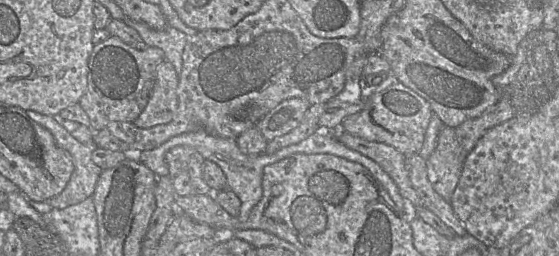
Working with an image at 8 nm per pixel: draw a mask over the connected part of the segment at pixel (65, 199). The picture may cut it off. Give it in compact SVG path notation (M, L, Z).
M31 110L25 112L33 121L49 130L56 143L73 157L73 174L63 192L47 201L50 206L64 209L91 197L103 171L92 160L95 148L88 147L71 136L59 122L58 116L47 116Z

